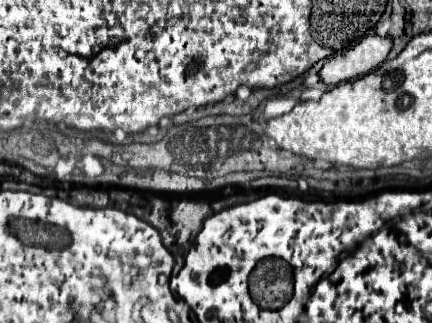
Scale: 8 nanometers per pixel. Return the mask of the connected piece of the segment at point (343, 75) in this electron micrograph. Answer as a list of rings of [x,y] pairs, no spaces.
[[[377,33],[367,35],[355,47],[341,51],[335,57],[327,59],[319,75],[327,85],[351,81],[351,79],[371,73],[375,67],[379,67],[385,61],[385,57],[389,55],[391,47],[393,47],[393,37],[389,37],[389,35],[379,37]]]

